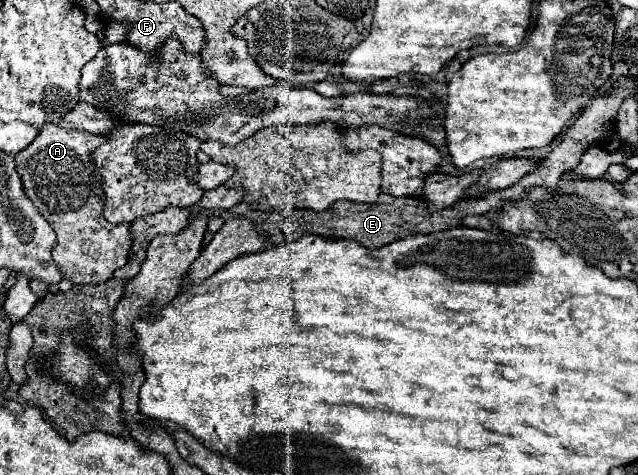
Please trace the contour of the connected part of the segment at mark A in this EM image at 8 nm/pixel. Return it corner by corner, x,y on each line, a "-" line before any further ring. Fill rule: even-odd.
48,124
28,148
16,154
16,170
20,172
26,196
56,230
58,244
52,250
52,258
62,276
74,284
104,282
112,278
114,270
124,266
120,264
120,258
126,258
132,246
128,222
110,224
102,218
102,176
92,160
92,152
104,142
106,136

